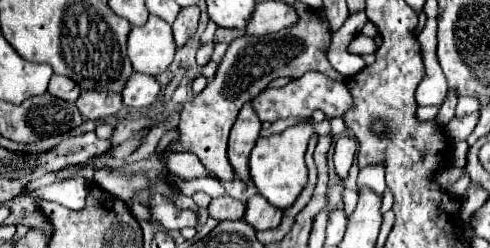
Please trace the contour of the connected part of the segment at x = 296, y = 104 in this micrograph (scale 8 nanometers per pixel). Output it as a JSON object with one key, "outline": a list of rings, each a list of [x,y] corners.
{"outline":[[[306,73],[302,75],[300,79],[292,79],[288,85],[284,87],[278,87],[278,89],[266,89],[262,91],[258,97],[252,99],[252,105],[260,117],[260,121],[278,121],[278,119],[286,119],[286,117],[294,117],[294,119],[308,119],[312,117],[314,111],[322,111],[326,113],[328,119],[334,119],[334,117],[344,117],[352,107],[354,107],[354,99],[352,99],[352,93],[348,91],[346,83],[338,83],[322,73]]]}

